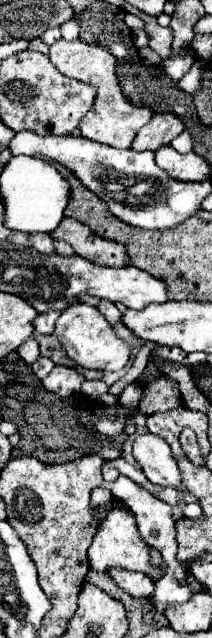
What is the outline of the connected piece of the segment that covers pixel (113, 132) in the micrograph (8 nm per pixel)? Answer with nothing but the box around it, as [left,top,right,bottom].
[49,39,155,149]

